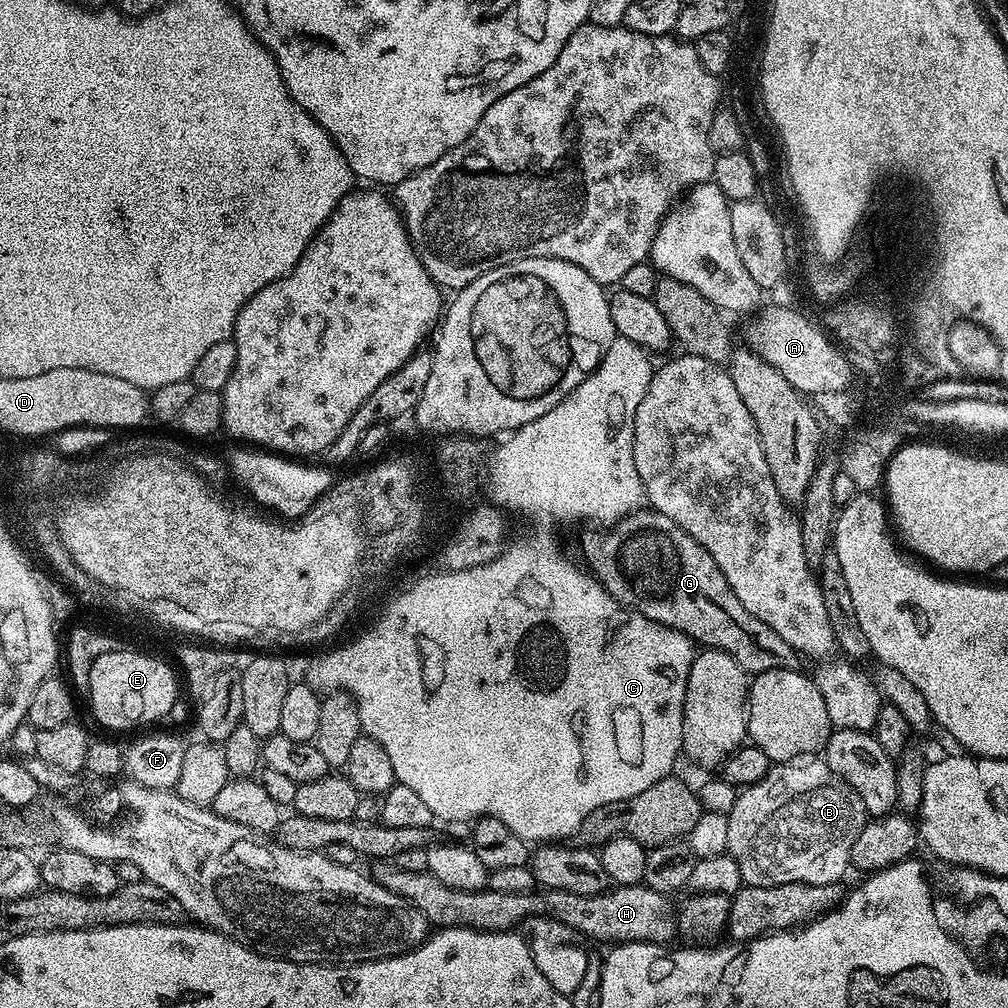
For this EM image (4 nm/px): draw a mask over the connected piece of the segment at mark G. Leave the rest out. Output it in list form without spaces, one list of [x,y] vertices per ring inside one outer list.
[[[637,510],[631,512],[629,516],[623,516],[621,520],[617,520],[616,523],[611,525],[607,530],[592,530],[596,532],[588,532],[581,538],[580,552],[584,555],[585,560],[583,563],[586,565],[587,571],[596,577],[596,581],[604,585],[605,590],[607,590],[618,603],[624,605],[626,608],[632,609],[633,612],[642,614],[662,626],[670,626],[674,630],[686,634],[697,645],[703,646],[704,648],[717,648],[726,654],[730,654],[730,658],[734,658],[734,662],[738,662],[738,666],[742,666],[744,672],[755,674],[757,672],[765,672],[766,670],[778,670],[779,668],[799,669],[801,667],[801,657],[790,646],[790,642],[786,642],[780,635],[774,634],[774,630],[770,630],[770,626],[766,626],[766,622],[754,618],[754,614],[750,614],[750,610],[746,610],[746,606],[742,606],[742,602],[738,602],[738,594],[734,594],[734,590],[730,590],[730,582],[726,582],[726,574],[722,574],[722,570],[718,570],[718,562],[714,562],[714,558],[710,558],[708,551],[694,538],[690,538],[690,534],[686,534],[686,530],[682,530],[682,526],[678,526],[678,522],[666,518],[666,514],[655,510],[644,511],[645,510]]]

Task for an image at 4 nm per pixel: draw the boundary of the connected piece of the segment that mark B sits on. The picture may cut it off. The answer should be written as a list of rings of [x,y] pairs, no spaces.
[[[819,755],[799,756],[793,760],[781,760],[773,763],[772,769],[762,778],[762,782],[752,784],[743,789],[737,795],[734,806],[728,814],[730,822],[730,842],[728,843],[727,855],[738,862],[738,870],[742,870],[742,878],[745,884],[750,886],[782,886],[783,884],[838,884],[845,878],[844,875],[850,872],[852,862],[852,851],[854,850],[854,841],[858,834],[862,834],[864,825],[868,823],[870,817],[862,798],[852,787],[844,780],[843,776],[834,774],[830,766]]]

